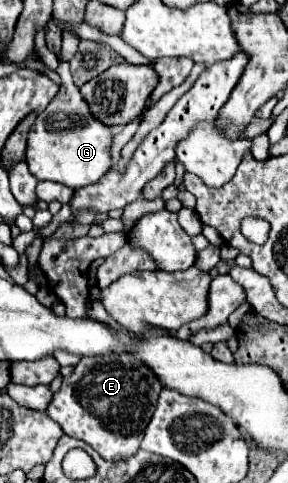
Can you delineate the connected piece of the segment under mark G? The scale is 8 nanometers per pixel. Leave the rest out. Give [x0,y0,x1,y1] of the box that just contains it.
[26,19,112,189]

